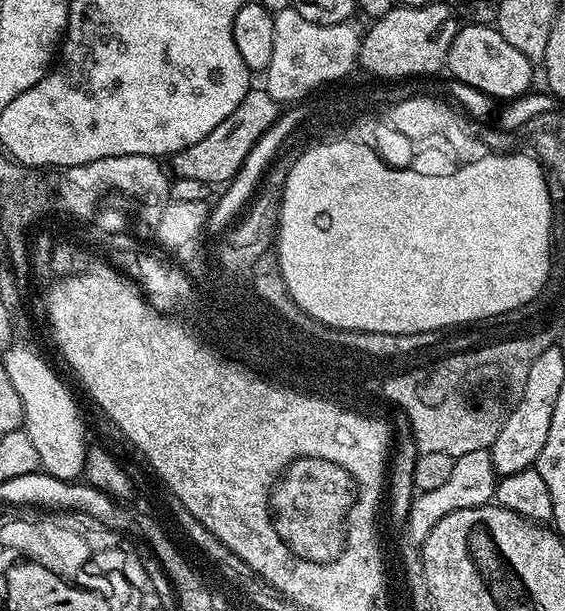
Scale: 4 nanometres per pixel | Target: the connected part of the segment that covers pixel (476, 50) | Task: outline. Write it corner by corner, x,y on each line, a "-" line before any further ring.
461,24
452,36
446,69
453,73
451,76
455,80
477,88
501,102
511,101
527,94
533,88
531,85
534,62
522,55
522,51
510,47
510,43
506,43
506,39
502,39
500,32
492,25

